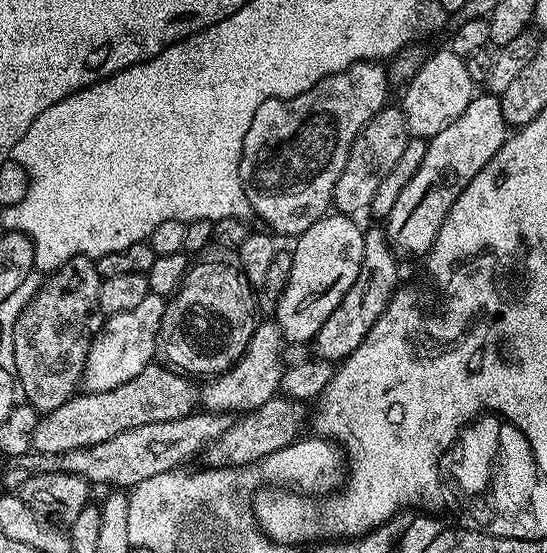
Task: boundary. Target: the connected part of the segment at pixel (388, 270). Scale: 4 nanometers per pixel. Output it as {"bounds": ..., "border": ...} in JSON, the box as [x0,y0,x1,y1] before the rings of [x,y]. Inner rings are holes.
{"bounds":[313,227,399,363],"border":[[[368,227],[363,233],[362,264],[357,280],[315,335],[313,350],[318,359],[340,363],[364,341],[365,335],[384,313],[385,306],[399,285],[396,261],[398,262],[396,253],[387,240],[386,231],[382,227]]]}

